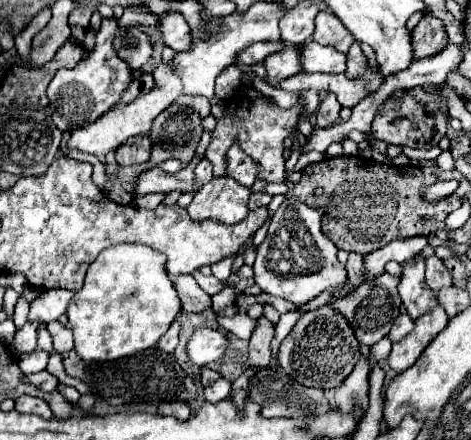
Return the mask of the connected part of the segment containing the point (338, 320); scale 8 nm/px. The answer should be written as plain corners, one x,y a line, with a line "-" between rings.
330,303
318,307
316,311
306,311
282,341
278,351
280,367
300,385
316,389
338,387
354,369
356,359
360,359
360,343
354,337
350,323
338,311
332,311

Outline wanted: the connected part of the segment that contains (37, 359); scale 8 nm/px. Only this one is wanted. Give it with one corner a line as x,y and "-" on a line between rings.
34,351
34,353
28,353
28,355
24,355
24,357
18,361
20,371
22,371
24,375
44,371
44,369
46,369
46,363
48,363
48,353
44,353
44,351

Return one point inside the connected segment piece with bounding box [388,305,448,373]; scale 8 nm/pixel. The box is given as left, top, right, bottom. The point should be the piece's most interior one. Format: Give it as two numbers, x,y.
404,354

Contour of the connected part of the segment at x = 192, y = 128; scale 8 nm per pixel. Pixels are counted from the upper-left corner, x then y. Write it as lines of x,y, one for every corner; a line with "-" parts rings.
170,105
168,109
164,109
152,123
152,131
150,131
150,139
152,139
152,157
148,163
142,163
140,167
120,167
120,173
118,173
118,181
122,183
122,187
126,191
130,191
136,183
136,177
144,171
144,169
150,169
154,165
158,165
160,161
164,159
178,159
182,163
190,163
192,157
194,157
194,149
200,141
200,135
202,135
202,117
198,115
198,111
190,109
190,107
180,107
180,105

